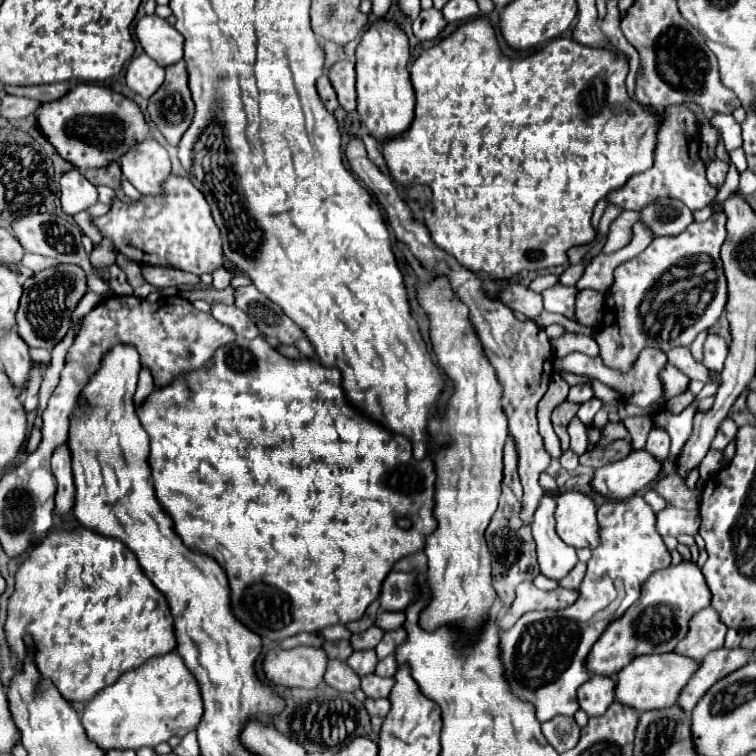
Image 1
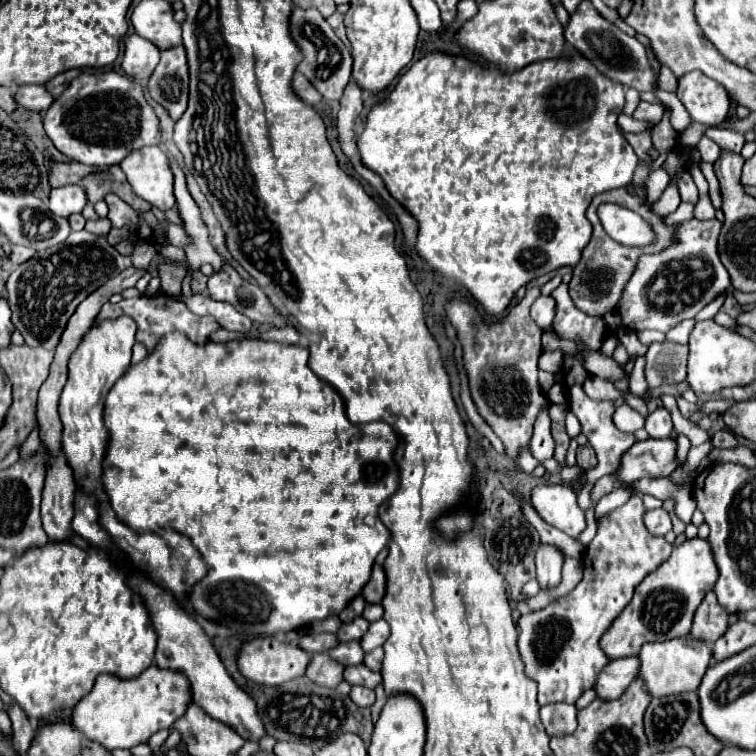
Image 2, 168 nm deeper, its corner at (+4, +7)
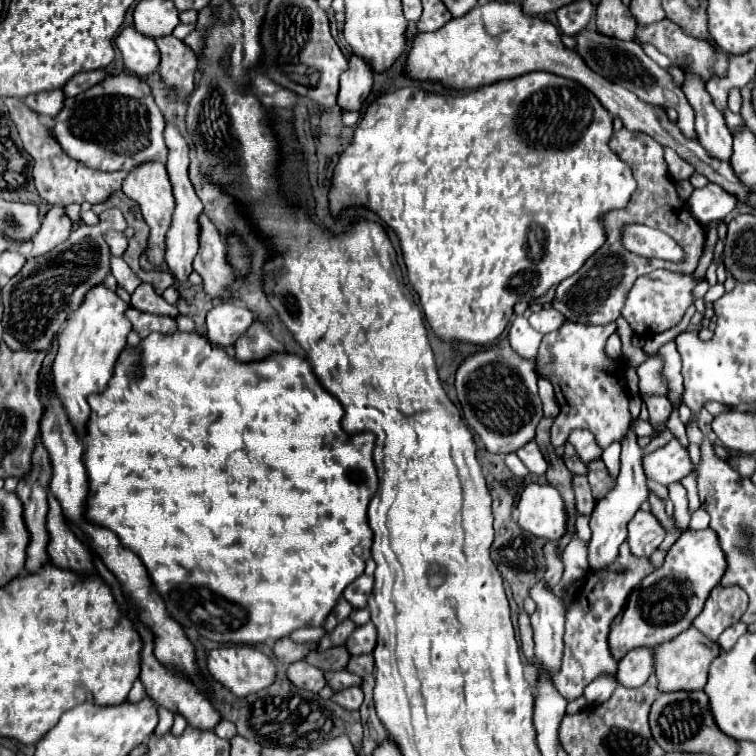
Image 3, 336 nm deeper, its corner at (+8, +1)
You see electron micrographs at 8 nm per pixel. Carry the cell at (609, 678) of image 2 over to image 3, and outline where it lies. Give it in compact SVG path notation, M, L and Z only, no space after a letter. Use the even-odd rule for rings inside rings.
M636 647L620 659L616 677L624 687L640 687L654 673L654 649Z

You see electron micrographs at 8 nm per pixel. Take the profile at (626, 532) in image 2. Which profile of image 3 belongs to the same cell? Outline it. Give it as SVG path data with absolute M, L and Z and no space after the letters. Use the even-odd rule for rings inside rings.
M622 543L618 559L600 575L588 575L584 587L576 595L576 601L570 603L570 609L566 613L566 637L564 637L564 657L562 667L558 673L554 673L554 685L558 691L568 699L574 701L584 693L584 687L596 679L598 675L606 673L608 667L618 667L618 661L610 655L608 649L608 631L612 619L624 609L630 591L654 569L648 563L648 559L636 559L628 545Z

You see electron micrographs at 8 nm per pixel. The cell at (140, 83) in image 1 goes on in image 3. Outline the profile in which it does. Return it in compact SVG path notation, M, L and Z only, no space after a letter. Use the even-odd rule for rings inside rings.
M132 25L124 27L122 33L116 37L116 47L124 57L126 71L134 75L146 77L160 65L160 53L154 39L138 33Z

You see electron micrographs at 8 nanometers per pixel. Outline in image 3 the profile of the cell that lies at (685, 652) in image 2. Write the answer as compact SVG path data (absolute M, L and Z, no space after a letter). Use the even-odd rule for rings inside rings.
M690 627L682 635L670 639L668 643L656 647L656 677L658 677L658 691L672 693L672 691L698 691L704 689L708 679L708 667L714 657L720 653L720 645L712 639L706 639L700 631Z

